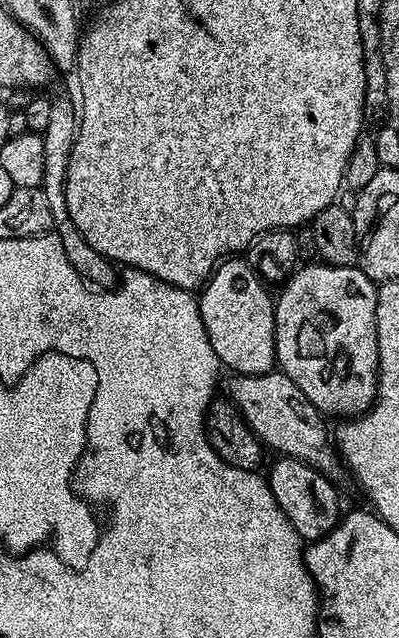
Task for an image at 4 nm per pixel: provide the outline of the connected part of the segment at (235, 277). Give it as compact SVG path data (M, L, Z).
M228 258L216 265L207 284L199 289L198 303L210 346L214 346L214 354L218 354L221 365L227 371L229 368L232 374L257 376L273 371L276 364L276 305L273 297L268 297L269 289L254 271L253 265L240 259L244 258Z

